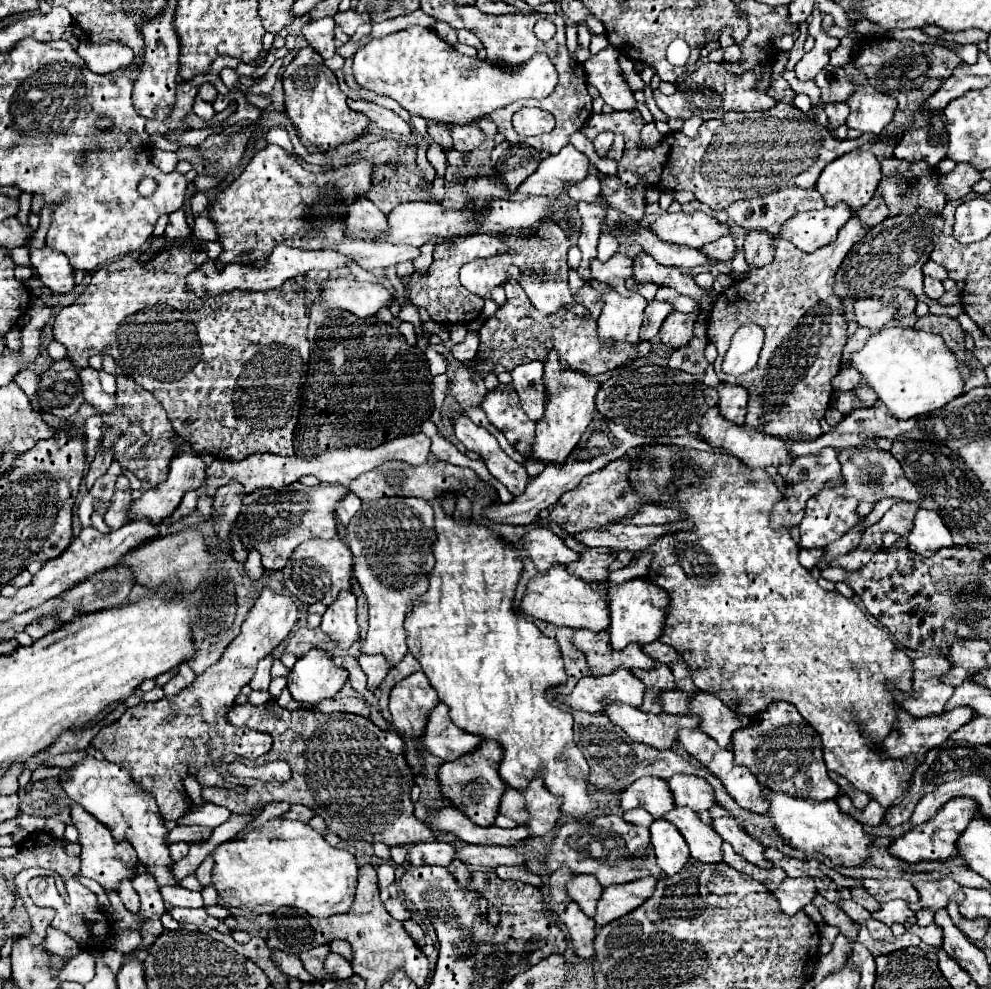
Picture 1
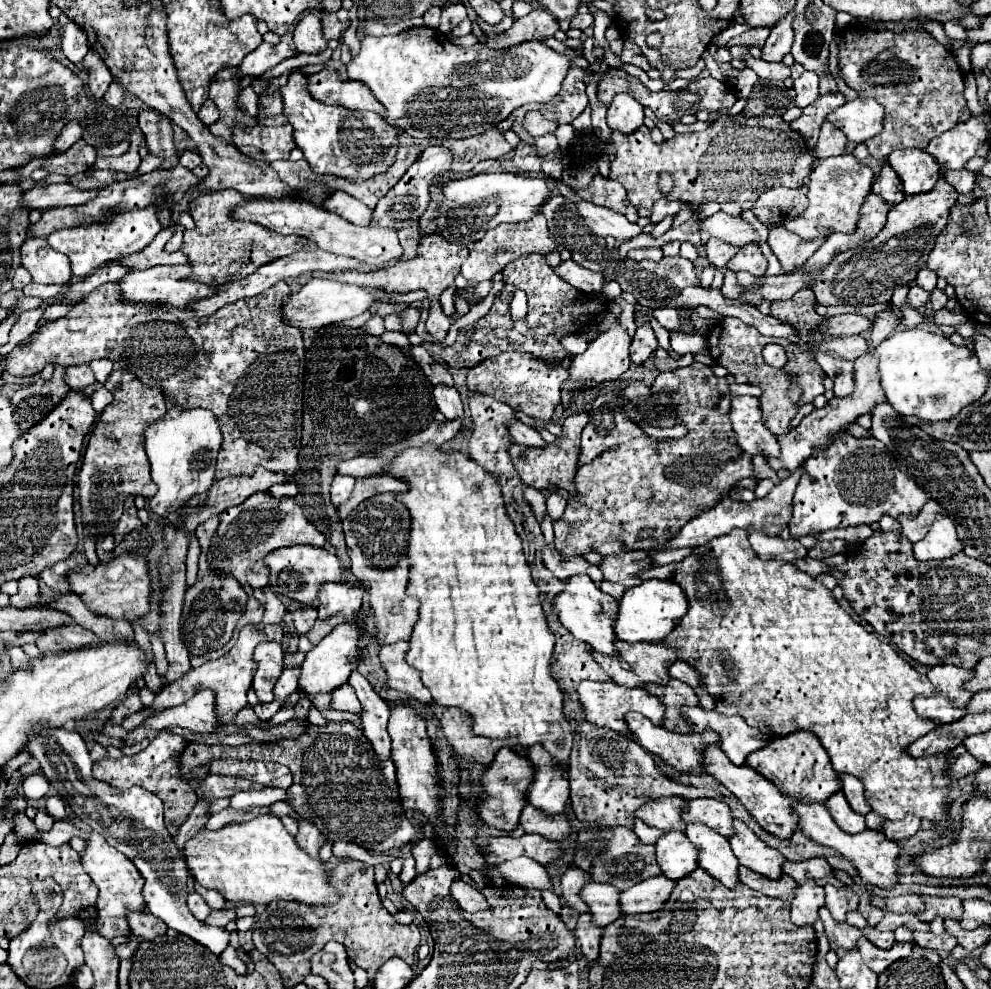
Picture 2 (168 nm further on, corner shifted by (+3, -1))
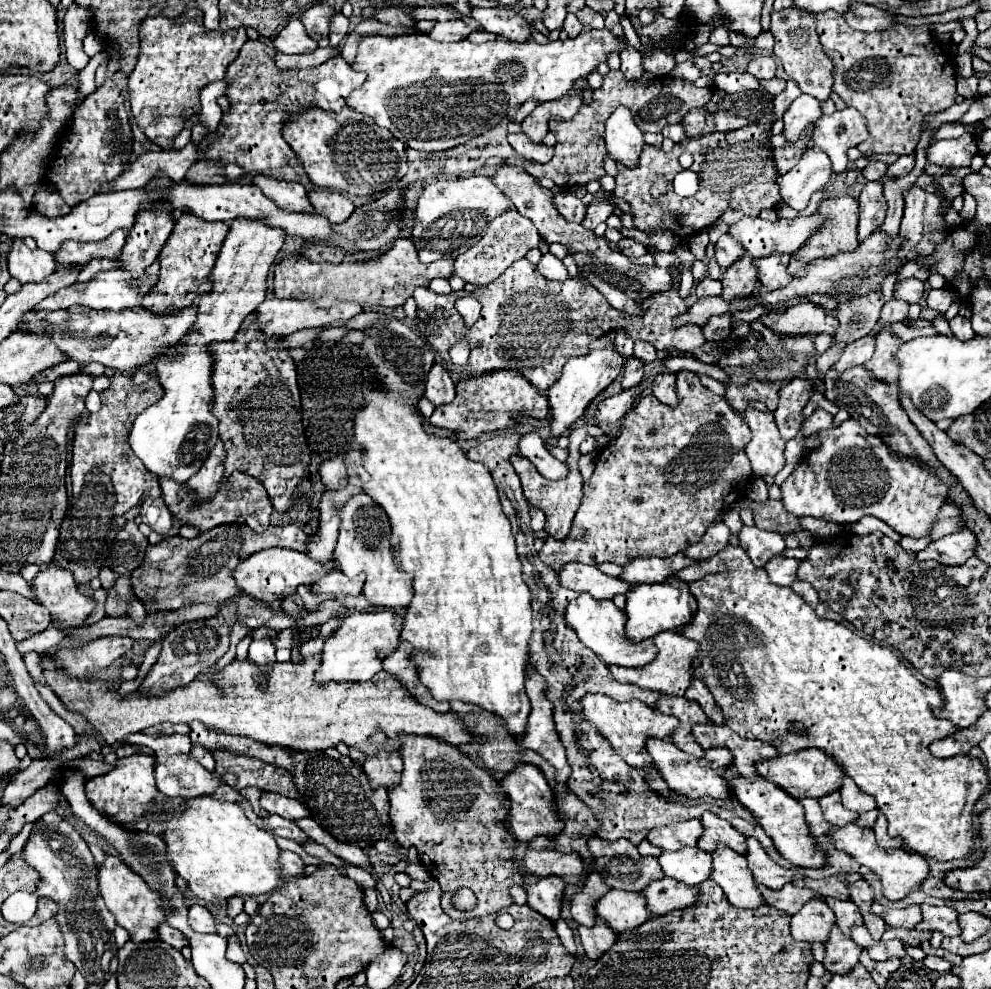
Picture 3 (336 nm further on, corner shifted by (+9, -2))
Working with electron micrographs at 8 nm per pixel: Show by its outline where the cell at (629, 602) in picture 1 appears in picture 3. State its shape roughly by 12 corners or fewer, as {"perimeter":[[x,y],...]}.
{"perimeter":[[681,579],[633,585],[625,633],[633,641],[679,631],[695,615]]}

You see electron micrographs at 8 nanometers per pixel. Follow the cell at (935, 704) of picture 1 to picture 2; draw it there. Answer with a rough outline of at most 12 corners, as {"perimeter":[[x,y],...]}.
{"perimeter":[[933,666],[937,694],[919,698],[919,714],[935,724],[963,718],[973,694],[961,684],[973,672]]}

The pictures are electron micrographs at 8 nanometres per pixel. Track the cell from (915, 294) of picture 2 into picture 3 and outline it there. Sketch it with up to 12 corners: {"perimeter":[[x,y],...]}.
{"perimeter":[[899,299],[883,305],[879,323],[871,333],[879,333],[881,325],[905,321],[909,305]]}

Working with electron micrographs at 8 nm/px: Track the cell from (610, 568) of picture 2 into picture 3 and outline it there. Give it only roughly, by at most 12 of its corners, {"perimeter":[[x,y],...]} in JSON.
{"perimeter":[[685,553],[659,559],[633,559],[621,579],[661,583],[669,575],[695,565]]}

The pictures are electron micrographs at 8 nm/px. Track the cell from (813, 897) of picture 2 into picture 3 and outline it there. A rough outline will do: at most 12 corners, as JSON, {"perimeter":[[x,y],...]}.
{"perimeter":[[809,901],[791,917],[795,941],[827,943],[835,915]]}

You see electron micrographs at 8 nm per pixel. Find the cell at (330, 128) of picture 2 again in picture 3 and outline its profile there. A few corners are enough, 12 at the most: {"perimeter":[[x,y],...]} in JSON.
{"perimeter":[[345,107],[307,109],[283,137],[317,187],[399,187],[405,145]]}

